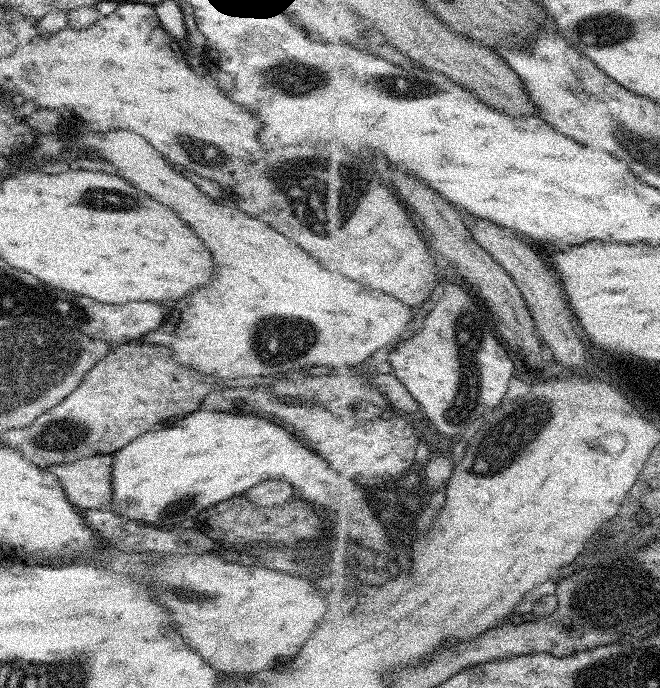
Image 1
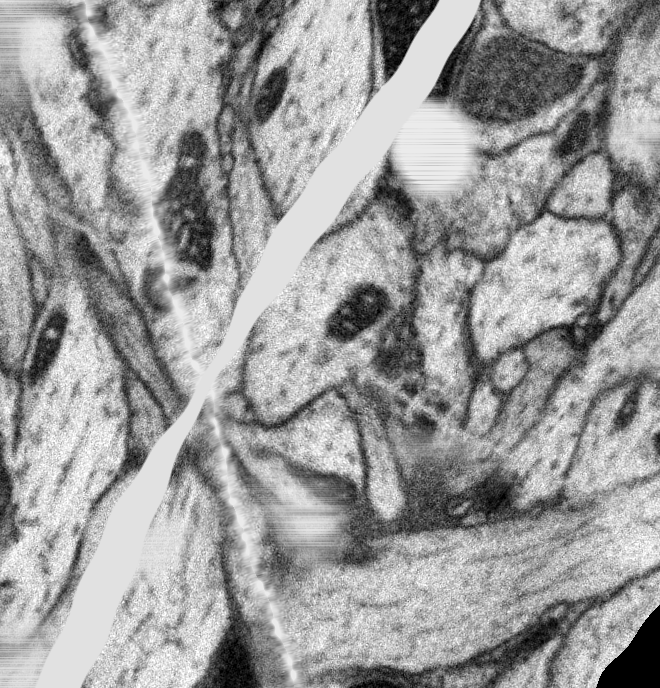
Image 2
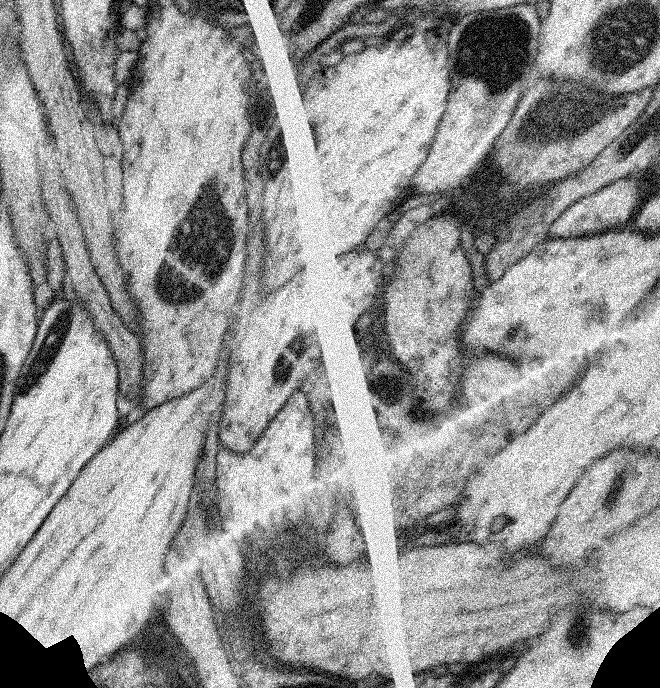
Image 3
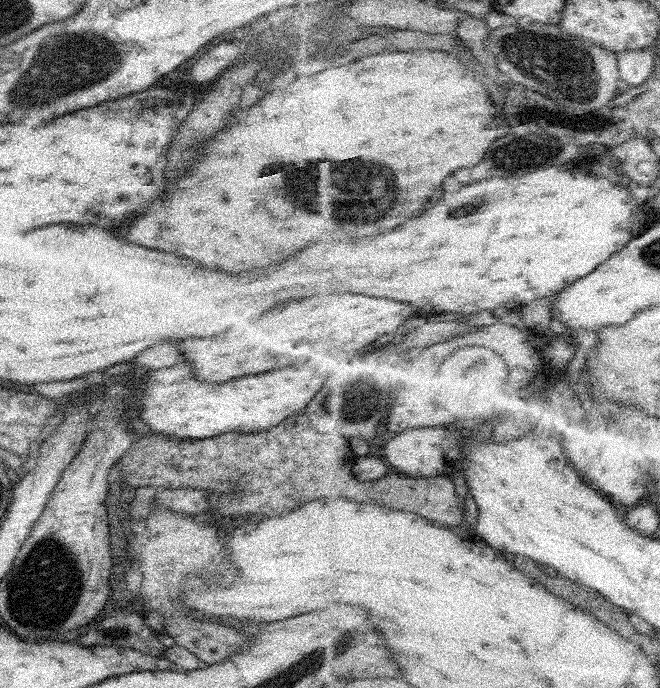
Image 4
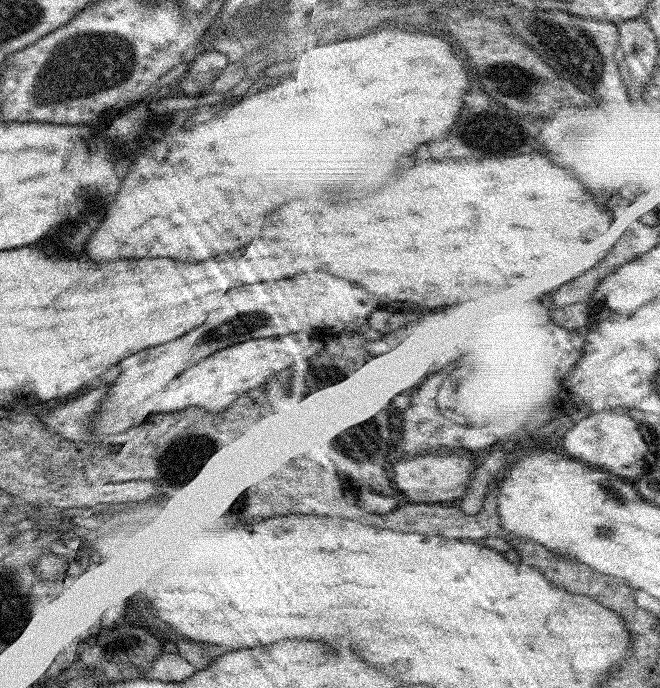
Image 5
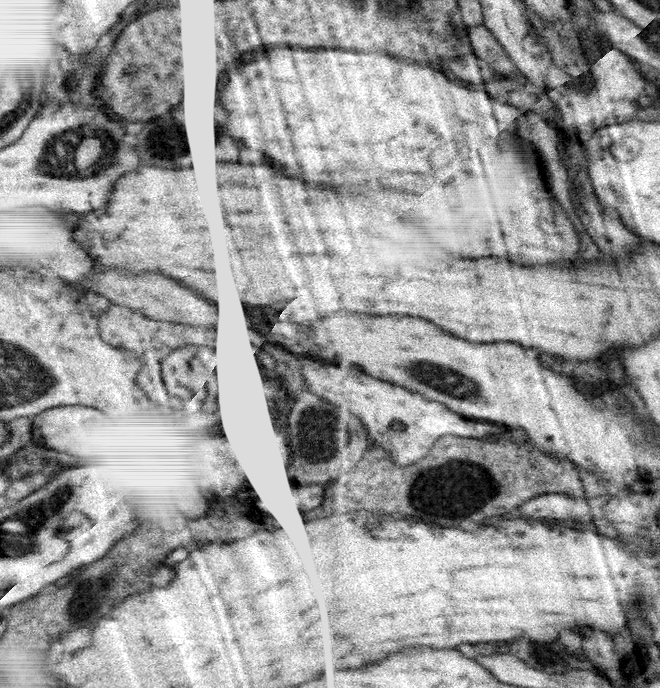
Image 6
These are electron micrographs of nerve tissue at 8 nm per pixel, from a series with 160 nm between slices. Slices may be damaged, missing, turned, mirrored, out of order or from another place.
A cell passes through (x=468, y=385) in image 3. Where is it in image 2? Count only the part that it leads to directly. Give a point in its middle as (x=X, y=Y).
(x=509, y=369)

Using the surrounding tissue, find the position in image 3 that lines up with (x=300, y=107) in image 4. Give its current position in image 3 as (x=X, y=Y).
(x=128, y=226)

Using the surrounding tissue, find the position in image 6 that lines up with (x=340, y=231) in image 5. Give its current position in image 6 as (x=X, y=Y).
(x=340, y=239)

